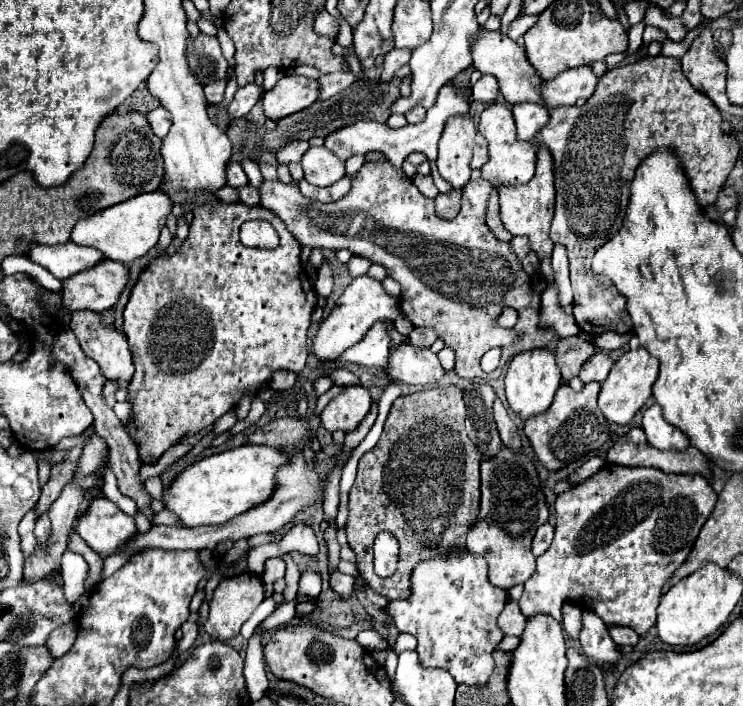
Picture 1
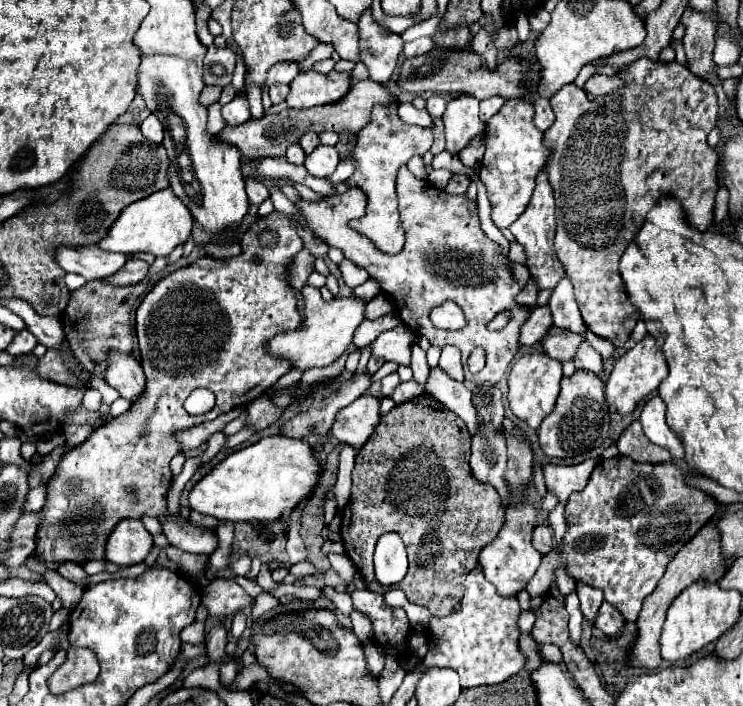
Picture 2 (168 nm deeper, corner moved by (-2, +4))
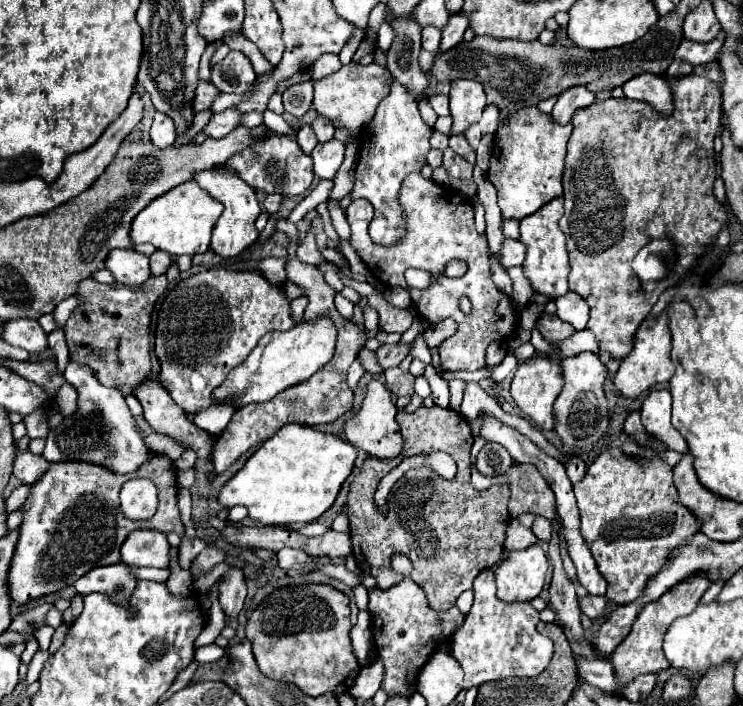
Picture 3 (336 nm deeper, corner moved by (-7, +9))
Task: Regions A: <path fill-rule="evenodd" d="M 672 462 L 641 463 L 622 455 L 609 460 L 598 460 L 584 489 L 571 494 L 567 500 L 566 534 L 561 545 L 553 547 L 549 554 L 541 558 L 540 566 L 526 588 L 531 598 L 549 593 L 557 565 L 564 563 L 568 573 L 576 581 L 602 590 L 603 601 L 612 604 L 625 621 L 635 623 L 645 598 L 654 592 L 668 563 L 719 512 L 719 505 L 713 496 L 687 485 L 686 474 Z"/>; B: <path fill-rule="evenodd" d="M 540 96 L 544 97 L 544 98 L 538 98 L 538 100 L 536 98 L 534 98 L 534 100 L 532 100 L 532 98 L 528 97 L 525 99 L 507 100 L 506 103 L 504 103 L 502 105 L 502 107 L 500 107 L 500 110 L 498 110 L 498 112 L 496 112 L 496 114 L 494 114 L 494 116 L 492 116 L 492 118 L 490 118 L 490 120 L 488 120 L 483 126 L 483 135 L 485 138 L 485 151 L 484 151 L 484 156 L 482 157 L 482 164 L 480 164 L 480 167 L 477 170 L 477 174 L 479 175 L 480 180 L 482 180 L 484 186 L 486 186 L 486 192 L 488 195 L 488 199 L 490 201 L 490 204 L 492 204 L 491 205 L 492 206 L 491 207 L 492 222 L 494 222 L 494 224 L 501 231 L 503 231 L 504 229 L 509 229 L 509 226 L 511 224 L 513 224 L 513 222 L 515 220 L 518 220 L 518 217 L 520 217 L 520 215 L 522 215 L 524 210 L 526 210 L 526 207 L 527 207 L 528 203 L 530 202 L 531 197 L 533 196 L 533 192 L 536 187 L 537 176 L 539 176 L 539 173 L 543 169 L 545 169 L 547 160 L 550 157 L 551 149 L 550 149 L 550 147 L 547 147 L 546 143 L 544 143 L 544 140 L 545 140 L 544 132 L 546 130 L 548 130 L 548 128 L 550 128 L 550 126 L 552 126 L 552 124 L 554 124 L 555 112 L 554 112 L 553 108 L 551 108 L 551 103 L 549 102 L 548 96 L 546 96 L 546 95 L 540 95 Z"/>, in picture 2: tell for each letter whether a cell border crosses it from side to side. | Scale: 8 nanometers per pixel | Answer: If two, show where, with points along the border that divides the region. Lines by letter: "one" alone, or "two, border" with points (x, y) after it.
A: one
B: two, border (533, 100), (533, 123), (543, 132)

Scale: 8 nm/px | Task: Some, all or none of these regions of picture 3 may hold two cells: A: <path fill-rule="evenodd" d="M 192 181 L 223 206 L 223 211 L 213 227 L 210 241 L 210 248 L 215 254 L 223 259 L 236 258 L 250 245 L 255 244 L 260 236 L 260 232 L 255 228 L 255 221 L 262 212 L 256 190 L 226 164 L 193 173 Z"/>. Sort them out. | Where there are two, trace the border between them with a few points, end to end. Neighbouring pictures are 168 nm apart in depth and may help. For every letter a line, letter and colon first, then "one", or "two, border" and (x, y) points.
A: one

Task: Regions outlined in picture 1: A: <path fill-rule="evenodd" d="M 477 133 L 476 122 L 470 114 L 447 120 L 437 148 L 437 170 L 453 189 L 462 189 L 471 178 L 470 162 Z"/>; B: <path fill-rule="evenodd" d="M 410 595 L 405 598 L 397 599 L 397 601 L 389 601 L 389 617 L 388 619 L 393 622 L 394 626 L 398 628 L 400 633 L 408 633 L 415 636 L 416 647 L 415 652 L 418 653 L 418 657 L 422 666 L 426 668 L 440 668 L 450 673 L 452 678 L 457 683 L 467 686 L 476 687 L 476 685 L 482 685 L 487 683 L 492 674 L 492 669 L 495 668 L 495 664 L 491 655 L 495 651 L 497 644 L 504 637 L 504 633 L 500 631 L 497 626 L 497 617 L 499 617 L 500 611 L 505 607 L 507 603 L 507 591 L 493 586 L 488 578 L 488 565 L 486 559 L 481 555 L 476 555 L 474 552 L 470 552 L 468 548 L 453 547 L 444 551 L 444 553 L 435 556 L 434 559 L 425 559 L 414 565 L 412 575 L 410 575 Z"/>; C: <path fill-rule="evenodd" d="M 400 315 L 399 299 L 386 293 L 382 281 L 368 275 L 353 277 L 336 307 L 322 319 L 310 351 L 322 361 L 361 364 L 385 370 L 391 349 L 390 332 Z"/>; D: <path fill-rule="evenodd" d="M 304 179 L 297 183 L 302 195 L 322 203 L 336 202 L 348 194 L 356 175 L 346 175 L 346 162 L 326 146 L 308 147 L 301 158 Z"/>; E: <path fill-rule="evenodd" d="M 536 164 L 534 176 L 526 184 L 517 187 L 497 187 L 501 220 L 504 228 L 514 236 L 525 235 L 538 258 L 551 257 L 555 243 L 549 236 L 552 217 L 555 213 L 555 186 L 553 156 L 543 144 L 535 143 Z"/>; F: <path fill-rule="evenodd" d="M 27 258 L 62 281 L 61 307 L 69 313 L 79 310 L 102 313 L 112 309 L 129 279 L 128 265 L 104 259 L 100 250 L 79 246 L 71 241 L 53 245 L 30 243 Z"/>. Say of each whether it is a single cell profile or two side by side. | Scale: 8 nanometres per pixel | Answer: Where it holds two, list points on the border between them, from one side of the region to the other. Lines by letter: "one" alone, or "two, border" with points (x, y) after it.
A: one
B: one
C: two, border (393, 322), (389, 319), (378, 319), (361, 339), (338, 357), (338, 361)
D: two, border (346, 176), (343, 175), (326, 186), (316, 186), (304, 179)
E: one
F: two, border (103, 259), (93, 266), (77, 271), (61, 280)

